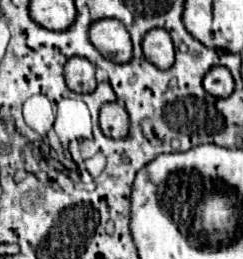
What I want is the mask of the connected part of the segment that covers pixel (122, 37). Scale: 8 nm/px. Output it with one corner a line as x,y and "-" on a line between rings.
95,20
89,26
89,40
107,60
113,60
117,64
131,60
131,38
119,20

